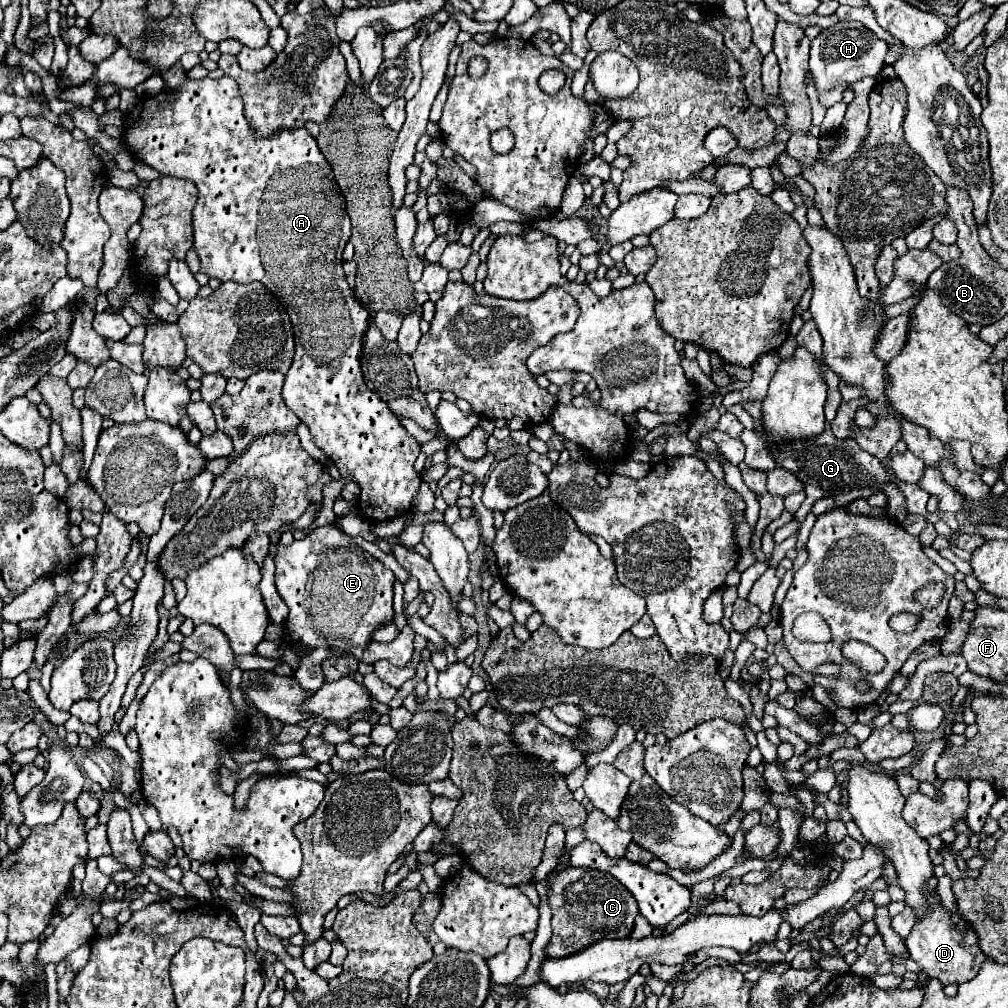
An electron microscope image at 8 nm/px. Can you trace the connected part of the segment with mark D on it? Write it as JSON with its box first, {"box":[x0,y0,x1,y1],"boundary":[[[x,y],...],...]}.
{"box":[849,766,987,986],"boundary":[[[853,766],[849,770],[849,812],[853,814],[855,824],[861,828],[863,836],[883,850],[883,854],[893,862],[897,870],[899,886],[905,890],[905,904],[913,908],[917,922],[911,934],[905,938],[905,946],[911,958],[927,972],[929,978],[937,978],[943,986],[955,982],[971,980],[979,968],[983,958],[987,958],[977,942],[977,934],[973,926],[967,922],[965,932],[957,932],[957,926],[951,922],[951,912],[941,904],[937,888],[925,890],[927,882],[933,878],[933,862],[929,858],[927,840],[919,838],[913,828],[905,824],[901,818],[901,810],[905,804],[903,794],[897,788],[897,782],[891,776],[871,772],[863,766]]]}

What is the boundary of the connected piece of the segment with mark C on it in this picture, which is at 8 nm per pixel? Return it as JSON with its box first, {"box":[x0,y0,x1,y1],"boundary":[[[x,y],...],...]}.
{"box":[547,868,639,958],"boundary":[[[565,868],[563,872],[555,874],[549,890],[549,906],[555,918],[555,948],[547,948],[549,958],[571,956],[595,940],[629,938],[639,914],[635,898],[631,892],[627,892],[627,888],[623,888],[623,884],[619,884],[619,880],[591,868]]]}

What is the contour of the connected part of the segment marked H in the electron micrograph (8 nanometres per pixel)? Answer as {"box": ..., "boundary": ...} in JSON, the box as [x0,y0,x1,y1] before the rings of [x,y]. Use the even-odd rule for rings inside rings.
{"box":[809,22,887,92],"boundary":[[[837,22],[833,28],[823,30],[813,42],[811,42],[811,58],[809,68],[813,74],[815,88],[819,92],[833,90],[841,84],[853,84],[865,76],[877,76],[883,68],[883,60],[887,54],[887,44],[879,40],[869,28],[865,28],[861,22]]]}

